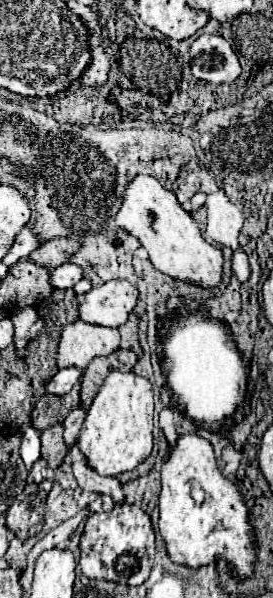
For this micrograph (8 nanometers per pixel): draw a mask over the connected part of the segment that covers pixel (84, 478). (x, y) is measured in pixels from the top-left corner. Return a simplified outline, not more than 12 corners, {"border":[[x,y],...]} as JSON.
{"border":[[78,442],[70,448],[78,486],[124,502],[118,478],[98,476],[86,462]]}

